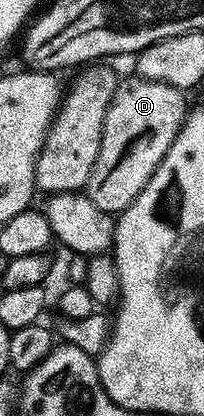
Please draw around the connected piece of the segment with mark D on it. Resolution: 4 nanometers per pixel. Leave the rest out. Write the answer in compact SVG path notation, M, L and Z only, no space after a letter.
M131 76L119 85L104 116L100 156L96 156L92 176L88 176L84 187L86 197L96 204L96 208L117 216L130 207L136 196L140 196L186 121L186 98L183 91L168 84L137 76Z

